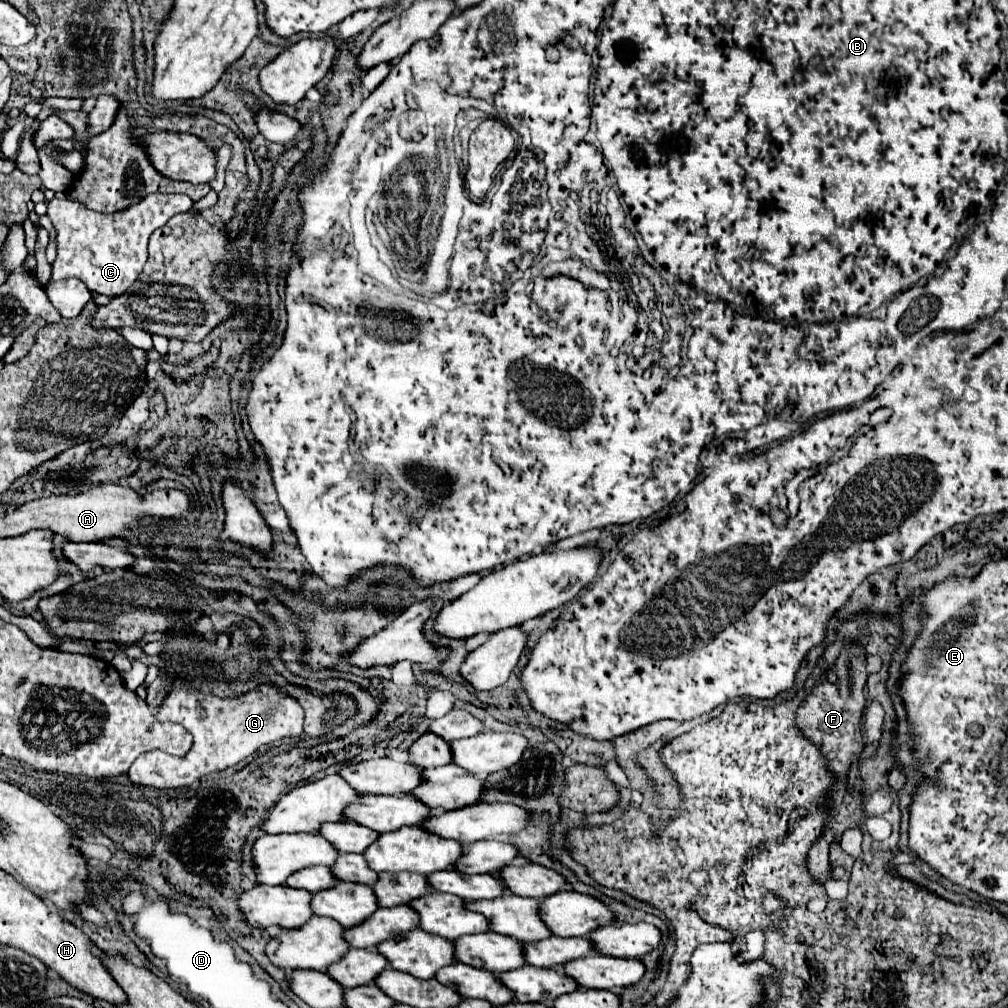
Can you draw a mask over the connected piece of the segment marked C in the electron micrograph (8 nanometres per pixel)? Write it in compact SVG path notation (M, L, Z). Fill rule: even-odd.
M148 194L142 202L128 206L126 210L102 214L90 210L84 202L54 198L48 204L48 218L56 230L56 260L50 264L50 280L56 282L78 278L86 282L88 290L96 290L108 296L124 294L142 272L146 262L144 250L148 246L150 234L162 228L172 218L172 214L188 212L192 206L194 200L186 198L186 194Z

